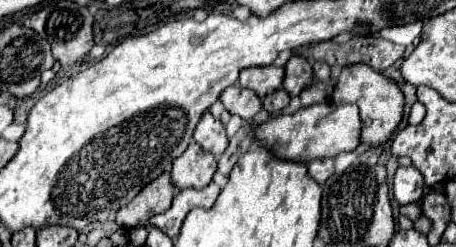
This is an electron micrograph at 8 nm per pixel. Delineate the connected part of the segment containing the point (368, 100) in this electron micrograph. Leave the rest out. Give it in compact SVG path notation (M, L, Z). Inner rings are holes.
M355 63L355 65L347 65L341 69L341 73L337 77L337 85L331 95L331 101L335 105L355 103L359 107L361 125L363 125L361 143L369 145L369 147L379 147L379 145L387 143L403 117L403 93L399 91L399 87L391 79L387 79L381 73L367 67L365 63Z

